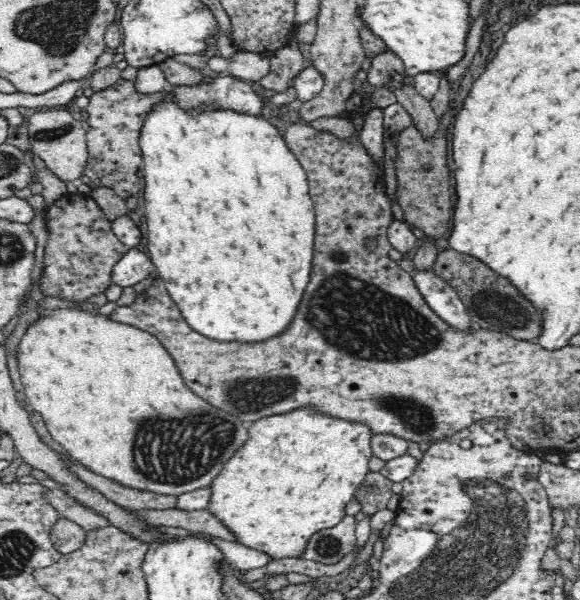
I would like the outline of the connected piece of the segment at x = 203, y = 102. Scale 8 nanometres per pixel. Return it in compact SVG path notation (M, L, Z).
M235 77L215 78L211 84L199 84L190 88L189 86L174 86L171 94L176 96L181 108L229 108L230 110L243 111L251 115L261 115L265 105L261 94L255 92L251 83L237 80Z

